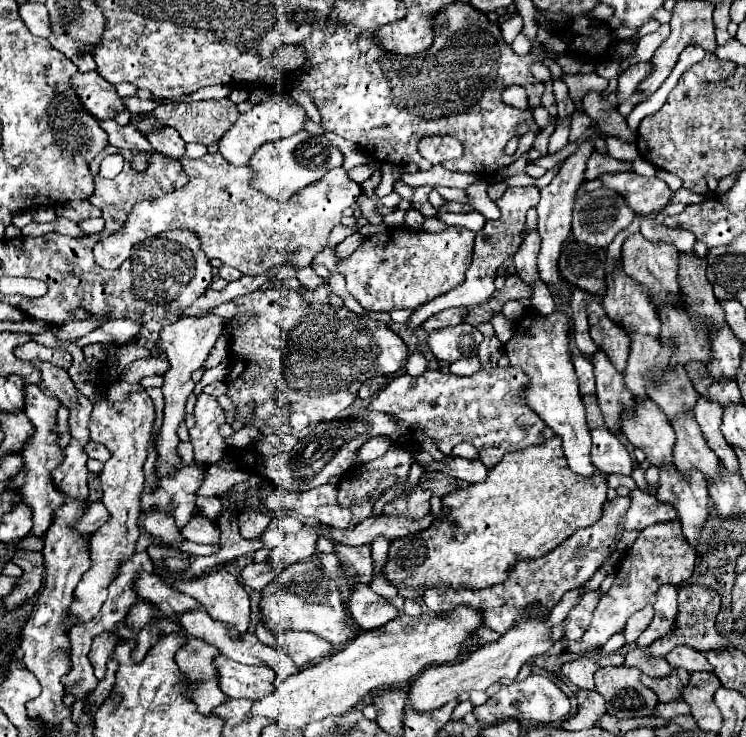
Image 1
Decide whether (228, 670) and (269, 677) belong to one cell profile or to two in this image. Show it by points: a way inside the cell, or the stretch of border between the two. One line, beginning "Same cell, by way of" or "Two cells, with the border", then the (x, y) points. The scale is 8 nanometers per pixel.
Same cell, by way of (258, 677)

